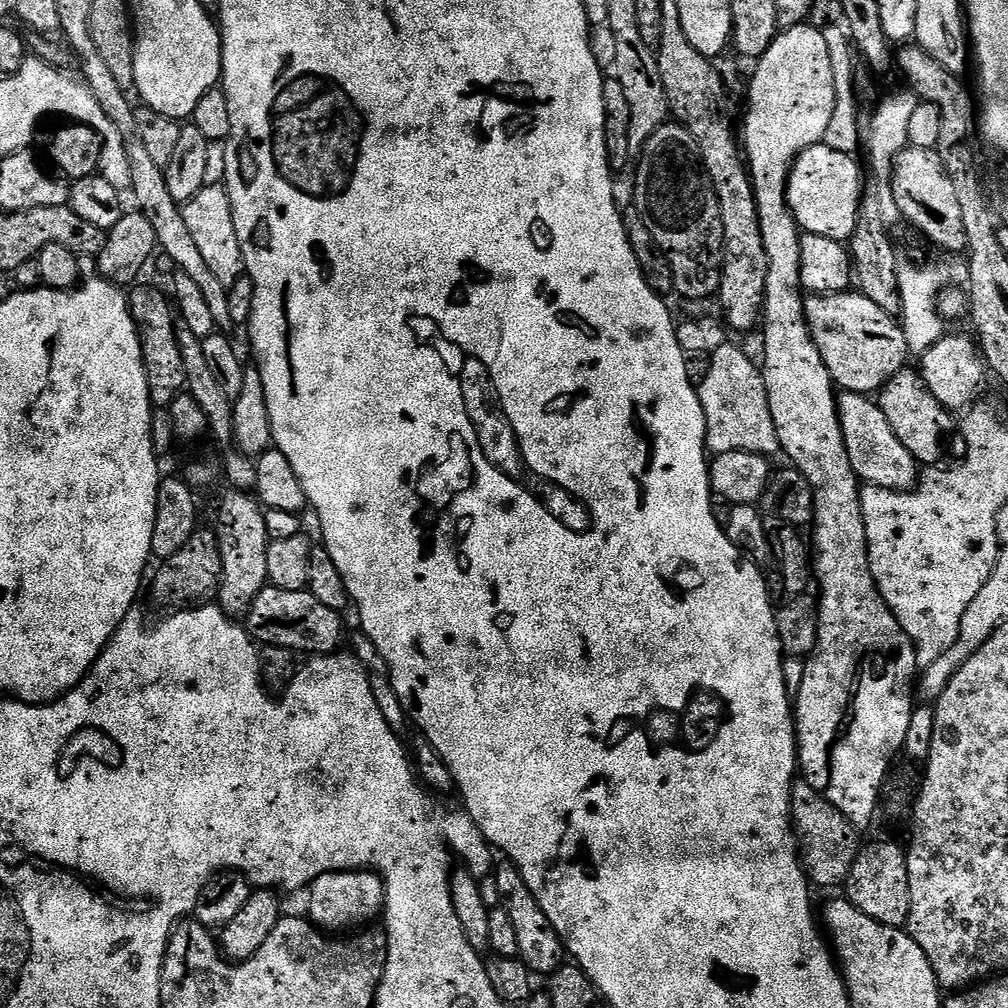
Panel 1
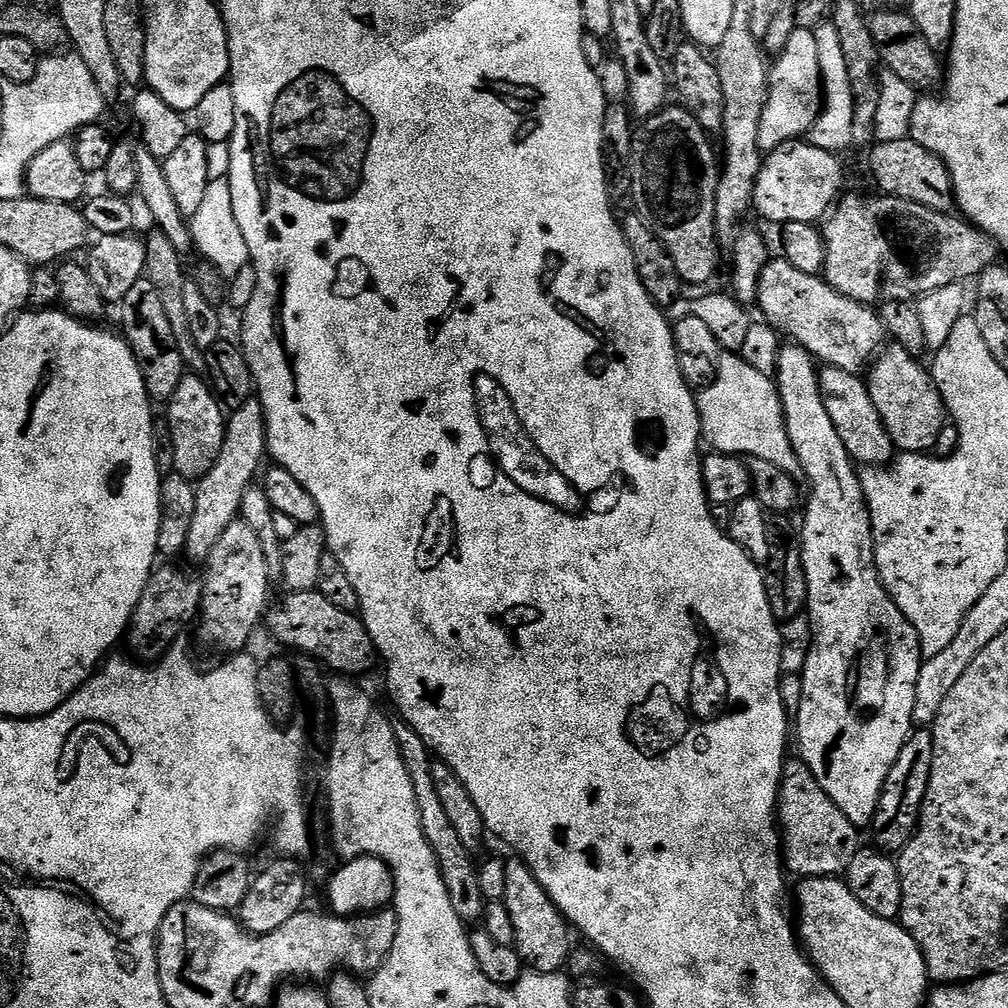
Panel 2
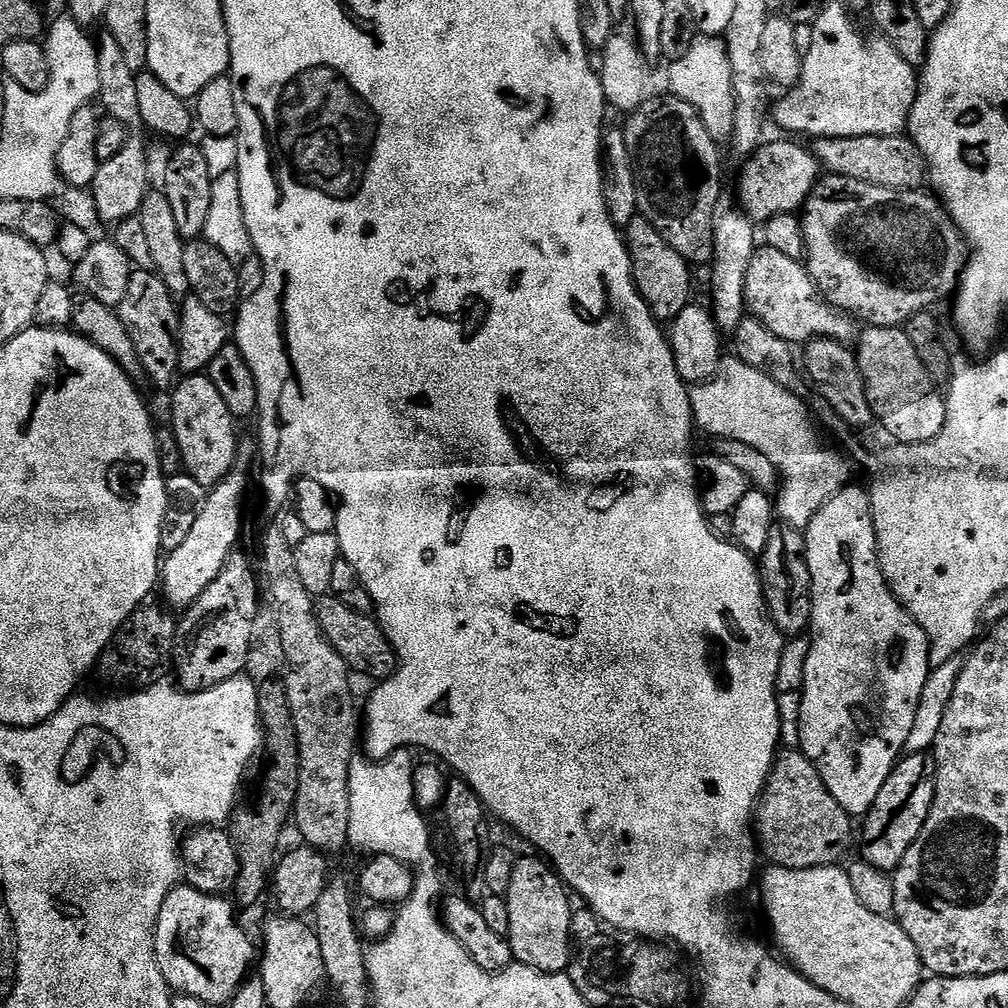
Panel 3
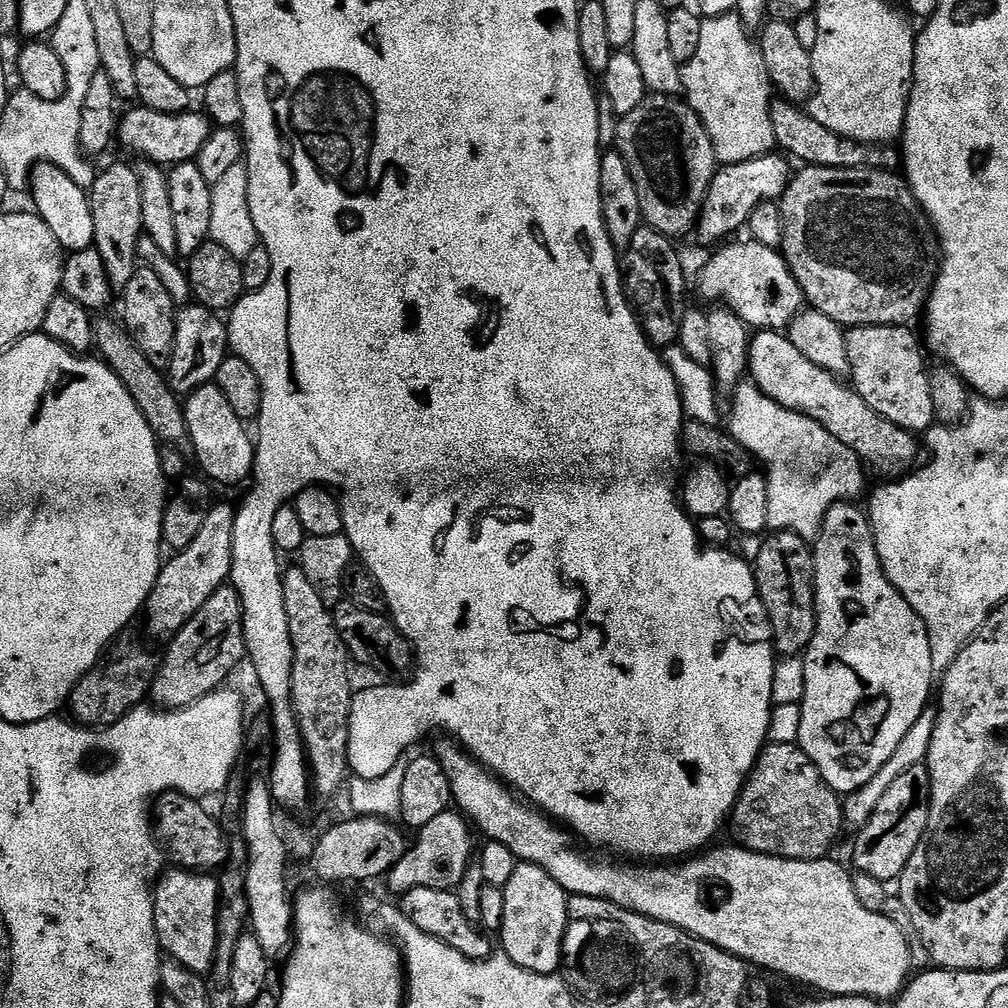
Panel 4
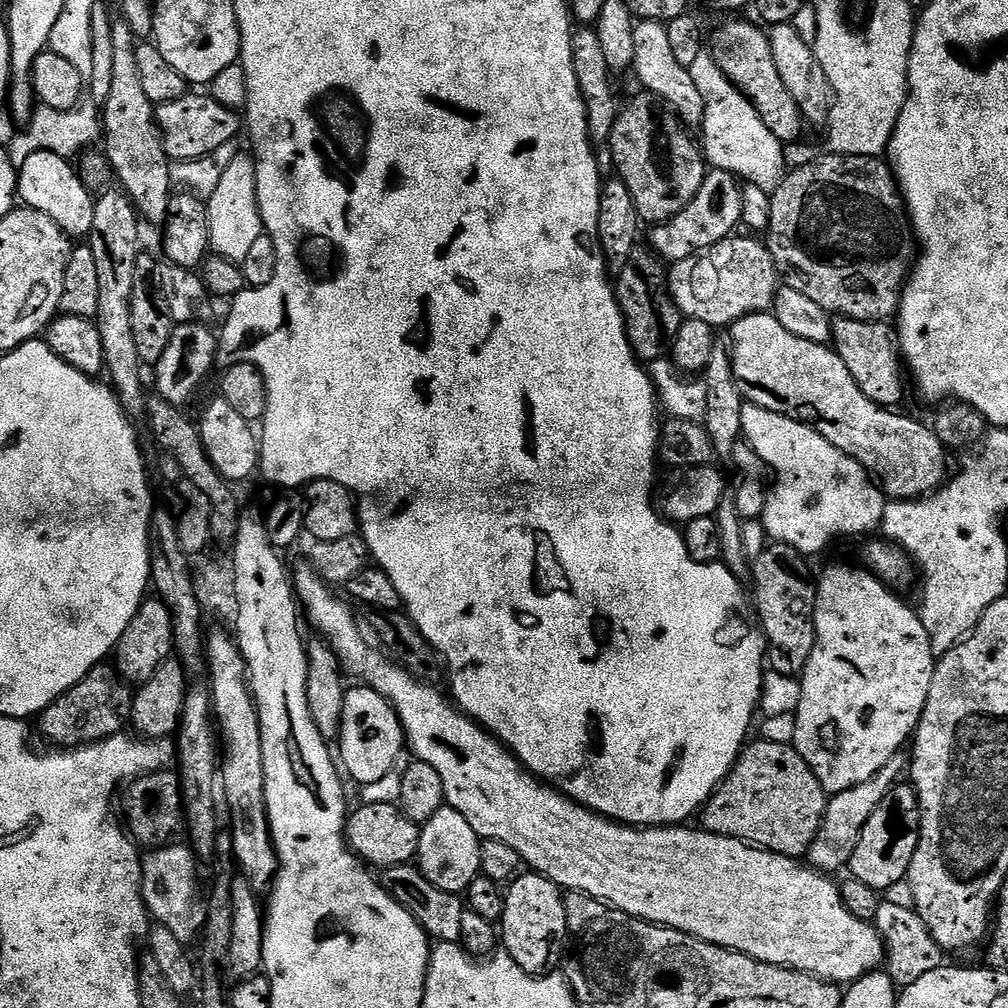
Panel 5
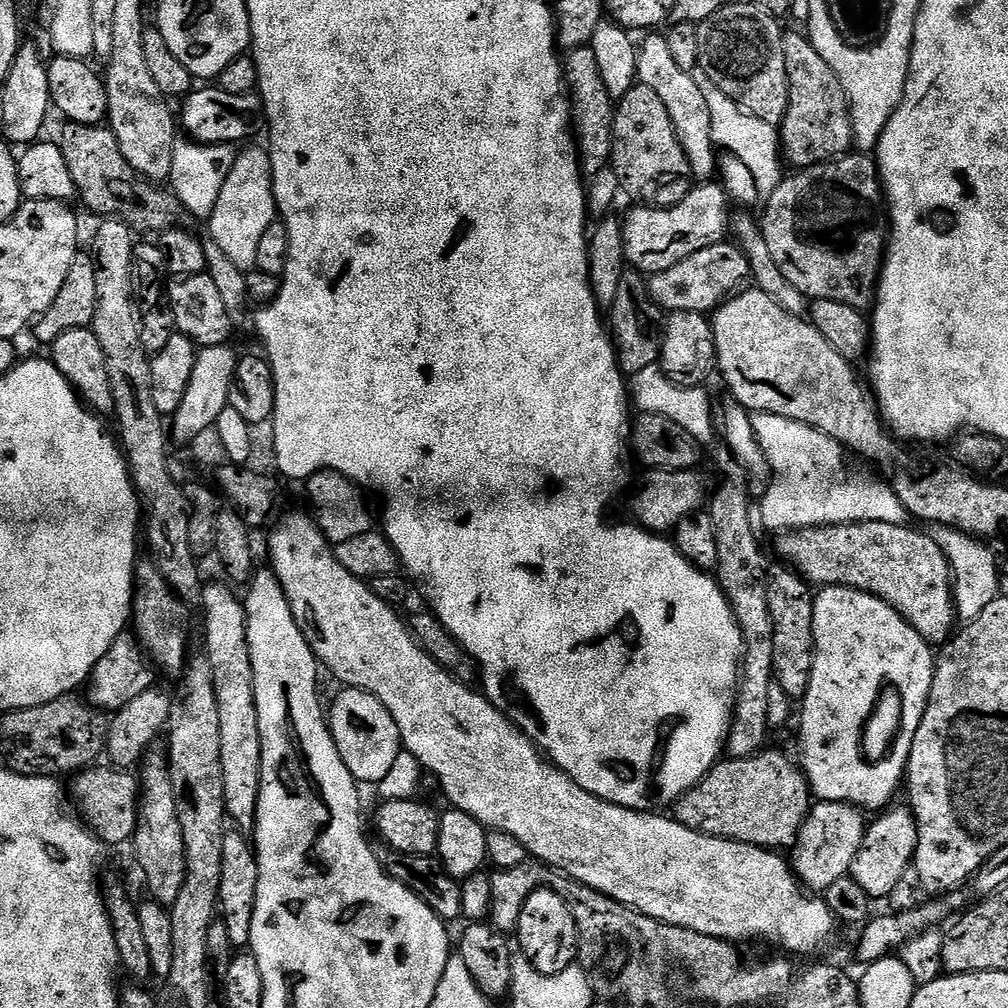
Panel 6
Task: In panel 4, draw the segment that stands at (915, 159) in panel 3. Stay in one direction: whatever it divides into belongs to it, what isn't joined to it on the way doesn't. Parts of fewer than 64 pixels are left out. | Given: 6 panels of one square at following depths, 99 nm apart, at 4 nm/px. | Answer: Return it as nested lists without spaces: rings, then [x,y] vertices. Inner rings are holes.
[[[776,98],[771,101],[771,112],[774,128],[775,147],[787,154],[793,161],[801,160],[804,166],[826,166],[827,168],[882,168],[892,170],[901,163],[902,156],[892,146],[873,146],[857,140],[847,140],[844,136],[836,136],[822,122],[814,122],[814,118],[803,107],[793,101]]]

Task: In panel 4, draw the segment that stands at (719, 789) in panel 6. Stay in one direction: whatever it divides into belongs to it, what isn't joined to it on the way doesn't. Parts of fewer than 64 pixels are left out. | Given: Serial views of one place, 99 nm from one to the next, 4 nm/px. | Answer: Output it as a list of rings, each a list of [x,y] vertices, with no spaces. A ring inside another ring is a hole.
[[[765,743],[744,782],[730,825],[737,845],[787,860],[823,860],[845,827],[841,797],[795,744]]]

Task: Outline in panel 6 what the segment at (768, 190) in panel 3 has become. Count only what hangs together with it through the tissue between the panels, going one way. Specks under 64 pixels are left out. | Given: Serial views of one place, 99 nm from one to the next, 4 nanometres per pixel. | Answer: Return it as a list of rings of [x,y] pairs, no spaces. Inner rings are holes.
[[[704,182],[693,187],[688,197],[681,204],[674,205],[673,208],[633,207],[633,212],[628,217],[623,217],[622,220],[625,261],[641,274],[665,272],[670,270],[672,266],[678,266],[678,262],[682,262],[684,258],[690,258],[690,254],[698,254],[698,250],[719,244],[727,237],[724,235],[730,232],[728,208],[730,209],[728,195],[716,182]]]

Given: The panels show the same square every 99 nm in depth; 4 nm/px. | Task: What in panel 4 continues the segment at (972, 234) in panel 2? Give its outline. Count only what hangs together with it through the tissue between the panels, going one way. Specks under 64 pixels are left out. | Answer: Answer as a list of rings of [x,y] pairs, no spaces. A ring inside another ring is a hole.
[[[804,166],[801,172],[791,177],[788,181],[788,189],[780,197],[778,205],[782,224],[782,255],[788,263],[788,268],[794,274],[798,286],[804,291],[805,301],[815,311],[820,312],[826,318],[838,322],[845,329],[857,328],[858,326],[894,326],[903,328],[911,325],[911,320],[921,319],[922,309],[926,304],[926,297],[930,286],[935,284],[936,275],[940,273],[942,253],[940,241],[935,228],[930,226],[930,221],[924,214],[924,209],[916,200],[908,186],[908,181],[903,175],[892,170],[882,168],[827,168],[826,166]]]

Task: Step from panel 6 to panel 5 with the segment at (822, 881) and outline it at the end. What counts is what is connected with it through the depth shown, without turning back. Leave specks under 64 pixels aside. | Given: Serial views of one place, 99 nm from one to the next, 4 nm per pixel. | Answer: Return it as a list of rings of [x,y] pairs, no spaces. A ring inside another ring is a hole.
[[[903,751],[896,752],[894,758],[890,758],[890,762],[882,766],[882,770],[878,770],[878,774],[874,774],[866,782],[850,790],[835,793],[829,799],[826,814],[822,818],[822,826],[806,857],[811,867],[815,868],[817,872],[836,874],[839,868],[847,869],[851,865],[854,849],[858,847],[858,838],[862,838],[862,826],[870,822],[870,814],[874,814],[878,806],[882,806],[882,798],[886,798],[889,790],[896,787],[898,781],[903,777],[900,775],[903,772],[905,775],[909,764],[909,757]]]

